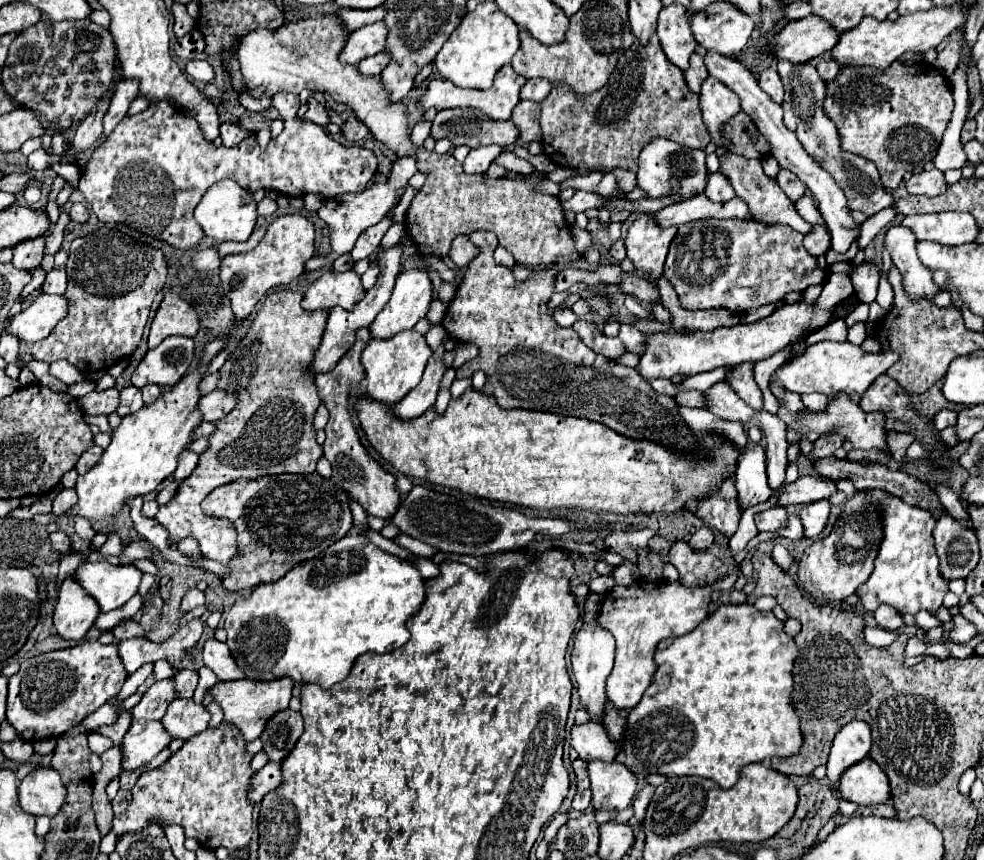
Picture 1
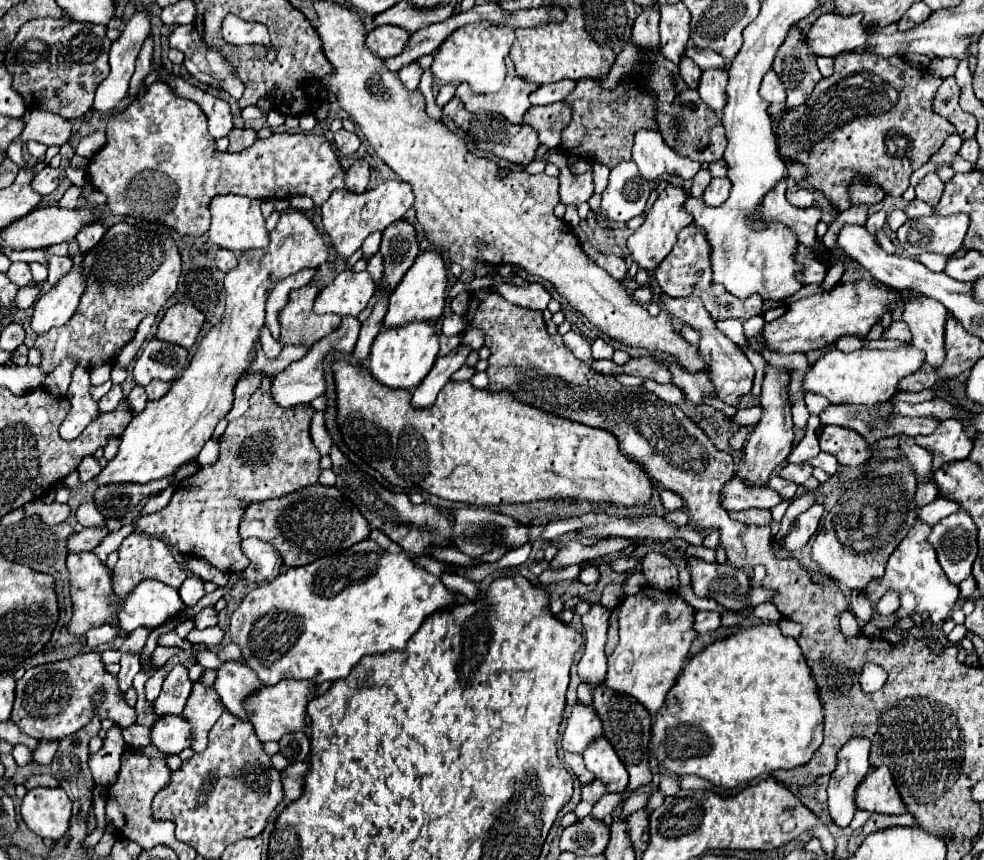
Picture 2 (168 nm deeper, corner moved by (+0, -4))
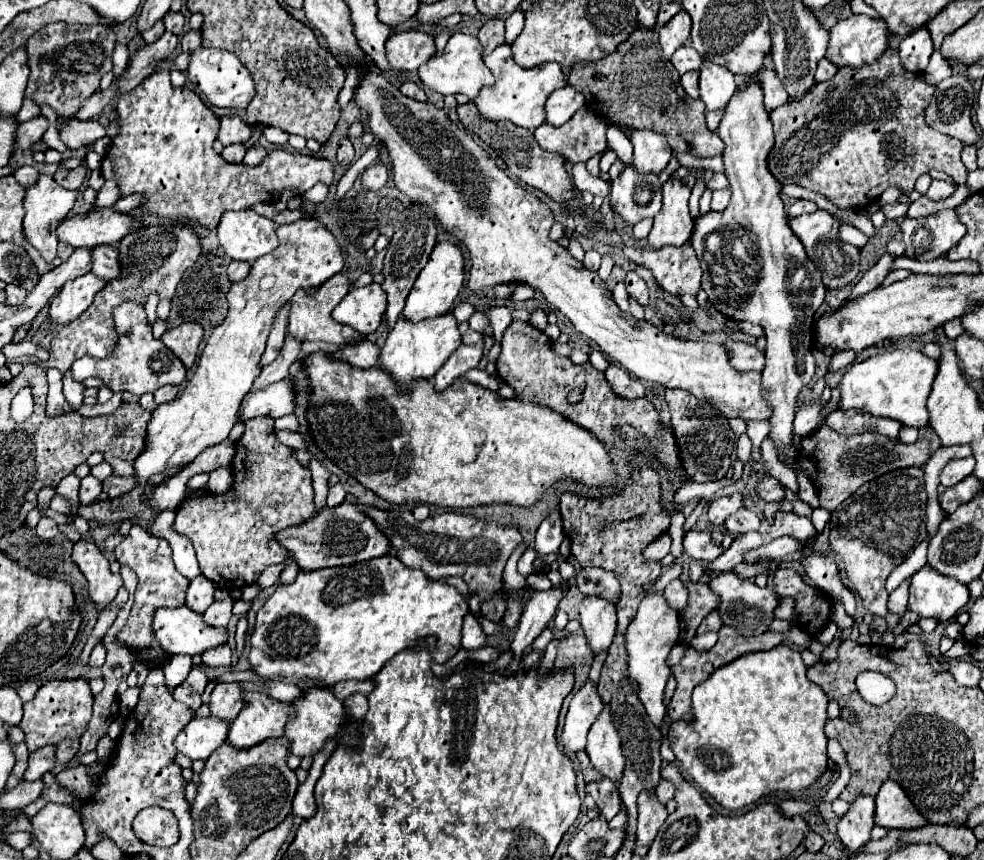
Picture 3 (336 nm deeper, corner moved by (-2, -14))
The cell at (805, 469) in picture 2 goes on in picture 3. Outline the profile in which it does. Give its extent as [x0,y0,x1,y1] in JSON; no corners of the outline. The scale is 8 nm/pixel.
[756,476,784,502]

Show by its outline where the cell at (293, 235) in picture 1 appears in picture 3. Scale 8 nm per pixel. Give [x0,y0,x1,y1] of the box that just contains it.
[134,218,344,484]

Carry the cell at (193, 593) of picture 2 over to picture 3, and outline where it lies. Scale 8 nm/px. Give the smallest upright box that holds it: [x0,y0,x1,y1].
[186,574,216,614]

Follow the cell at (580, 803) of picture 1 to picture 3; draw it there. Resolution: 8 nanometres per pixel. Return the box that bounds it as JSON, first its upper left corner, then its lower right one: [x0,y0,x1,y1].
[586,778,620,822]

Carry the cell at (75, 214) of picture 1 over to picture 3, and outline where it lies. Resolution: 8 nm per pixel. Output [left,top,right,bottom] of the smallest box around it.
[94,246,120,280]

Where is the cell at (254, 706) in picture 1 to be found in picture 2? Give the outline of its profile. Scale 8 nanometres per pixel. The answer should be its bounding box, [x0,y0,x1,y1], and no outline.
[244,680,312,742]

